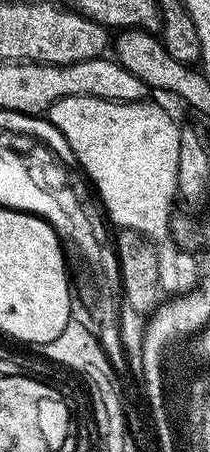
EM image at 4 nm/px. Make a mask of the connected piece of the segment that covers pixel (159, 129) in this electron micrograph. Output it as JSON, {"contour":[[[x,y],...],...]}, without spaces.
{"contour":[[[75,95],[74,97],[66,97],[60,99],[55,105],[49,107],[46,117],[55,125],[62,133],[62,137],[66,137],[66,141],[70,141],[70,149],[74,159],[81,163],[83,174],[90,180],[91,186],[100,194],[100,199],[104,202],[104,207],[108,210],[108,215],[117,223],[117,228],[127,229],[129,231],[137,231],[152,240],[157,245],[163,245],[167,239],[170,239],[170,224],[173,222],[172,202],[177,202],[178,192],[176,182],[178,181],[178,137],[180,136],[180,127],[175,123],[158,104],[153,101],[145,101],[142,103],[115,103],[114,101],[102,101],[95,99],[89,95]]]}

